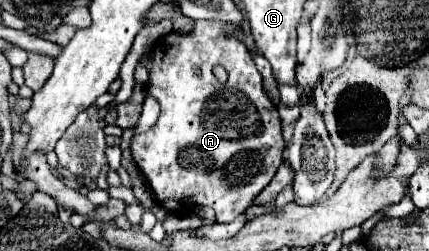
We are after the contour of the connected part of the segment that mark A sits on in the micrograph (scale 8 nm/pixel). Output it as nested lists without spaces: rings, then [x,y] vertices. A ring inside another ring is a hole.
[[[197,21],[191,33],[169,33],[161,37],[161,43],[153,49],[153,69],[149,73],[147,93],[151,93],[159,105],[159,121],[145,133],[131,139],[133,161],[151,185],[155,199],[169,211],[187,211],[195,205],[213,207],[219,223],[229,223],[241,215],[253,199],[267,187],[275,171],[283,163],[283,137],[281,119],[277,107],[267,97],[261,73],[247,47],[231,37],[223,35],[223,21]],[[213,65],[223,65],[229,73],[225,83],[219,83],[213,75]]]

